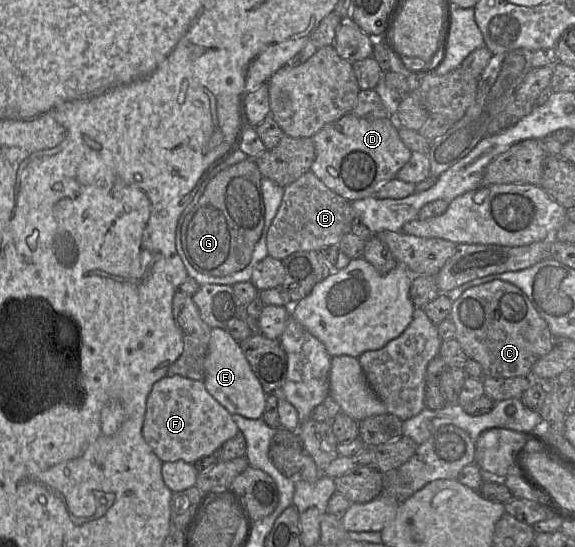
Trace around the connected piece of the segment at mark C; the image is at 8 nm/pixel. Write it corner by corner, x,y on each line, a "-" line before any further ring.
493,280
468,288
453,301
449,318
454,322
456,328
454,339
460,344
469,359
480,364
483,377
530,376
534,363
553,349
554,336
548,324
541,318
527,295
509,282

